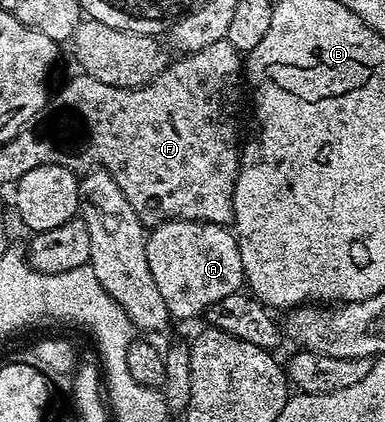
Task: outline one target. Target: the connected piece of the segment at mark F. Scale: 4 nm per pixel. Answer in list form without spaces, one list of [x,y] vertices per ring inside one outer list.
[[[216,42],[207,44],[207,48],[197,50],[194,54],[185,54],[178,57],[178,60],[170,61],[163,72],[159,72],[145,86],[112,86],[103,84],[83,72],[77,75],[62,88],[54,93],[51,98],[52,105],[62,106],[65,110],[70,110],[75,117],[81,118],[85,125],[85,134],[89,137],[89,150],[93,153],[93,158],[98,167],[106,170],[119,184],[123,196],[135,208],[139,220],[147,228],[161,225],[162,222],[178,222],[187,220],[188,222],[210,222],[220,226],[229,226],[233,221],[233,185],[237,179],[237,172],[241,168],[242,151],[237,150],[237,117],[241,114],[241,86],[243,90],[243,54],[236,50],[230,42]]]

